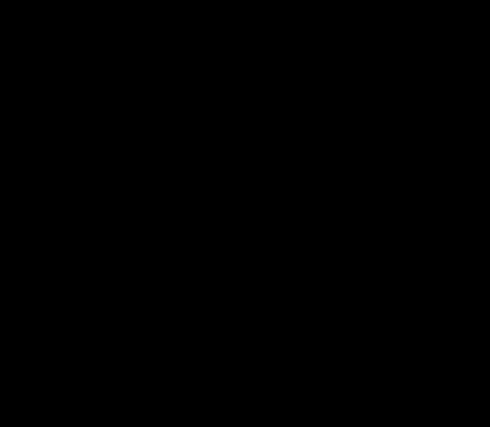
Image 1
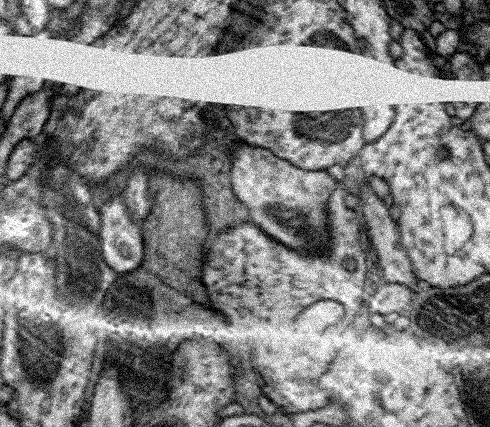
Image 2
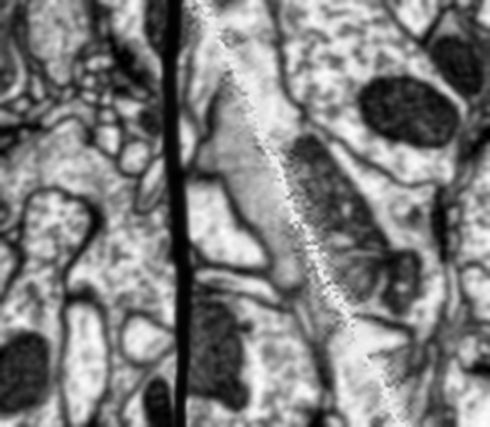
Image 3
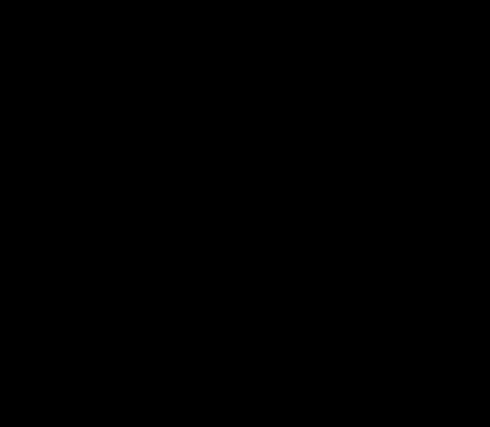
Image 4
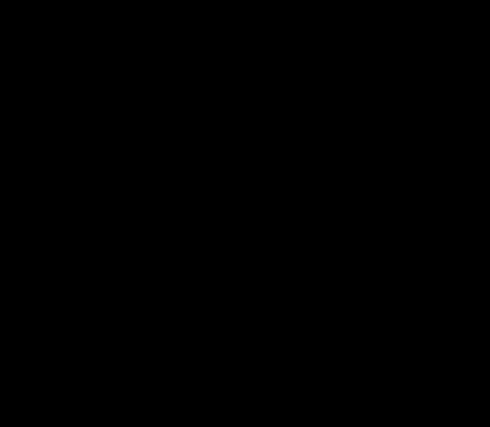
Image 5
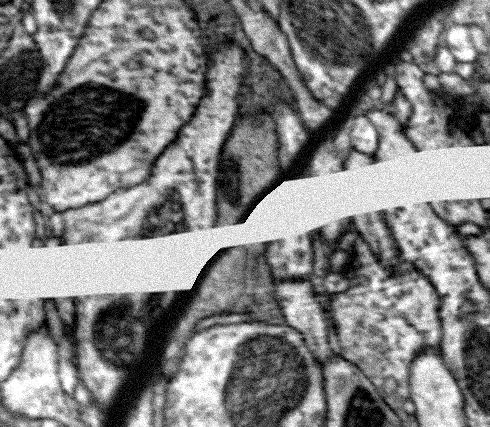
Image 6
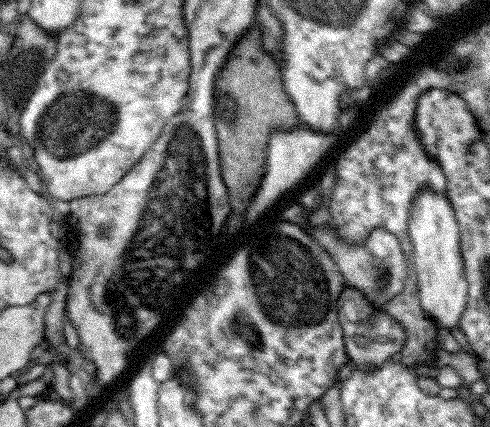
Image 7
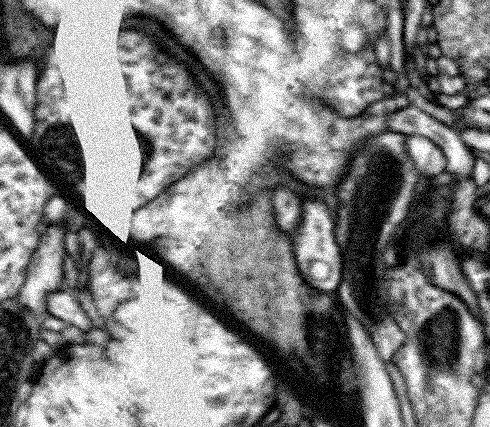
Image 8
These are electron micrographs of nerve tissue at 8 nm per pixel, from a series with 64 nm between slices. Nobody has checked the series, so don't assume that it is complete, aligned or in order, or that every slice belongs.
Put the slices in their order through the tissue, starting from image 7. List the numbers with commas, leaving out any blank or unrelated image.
7, 3, 6, 8, 2

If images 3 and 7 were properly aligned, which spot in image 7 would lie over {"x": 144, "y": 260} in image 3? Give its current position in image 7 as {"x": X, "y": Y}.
{"x": 367, "y": 180}

